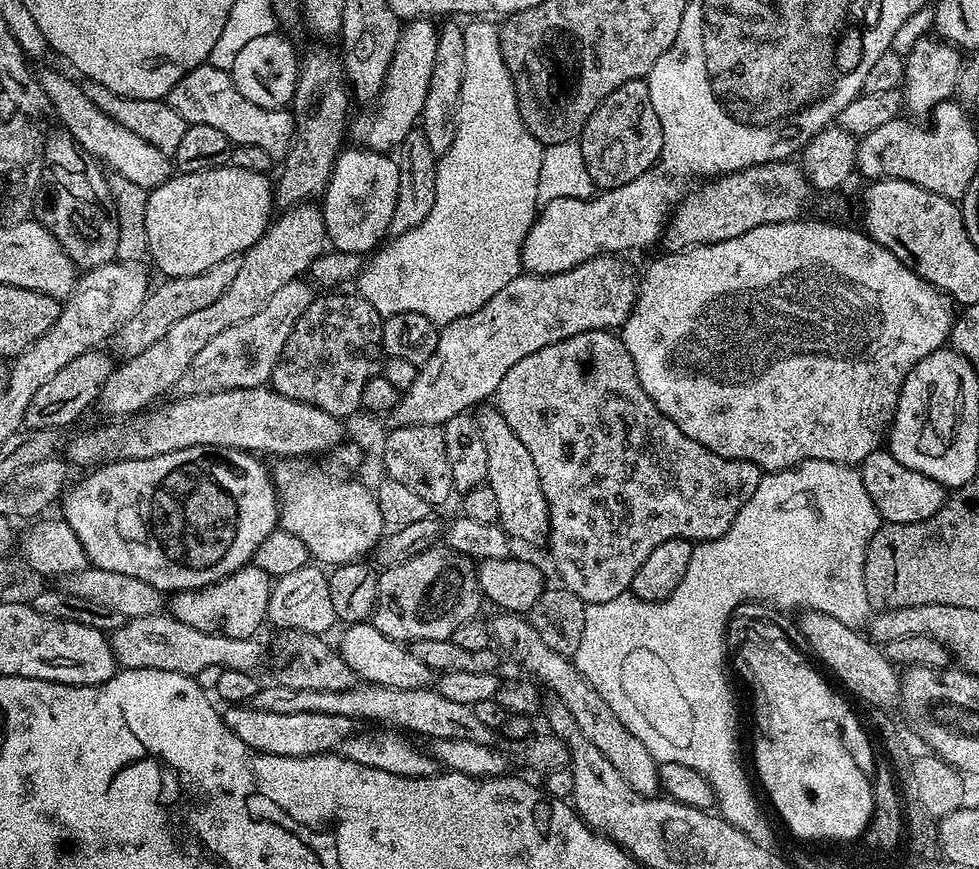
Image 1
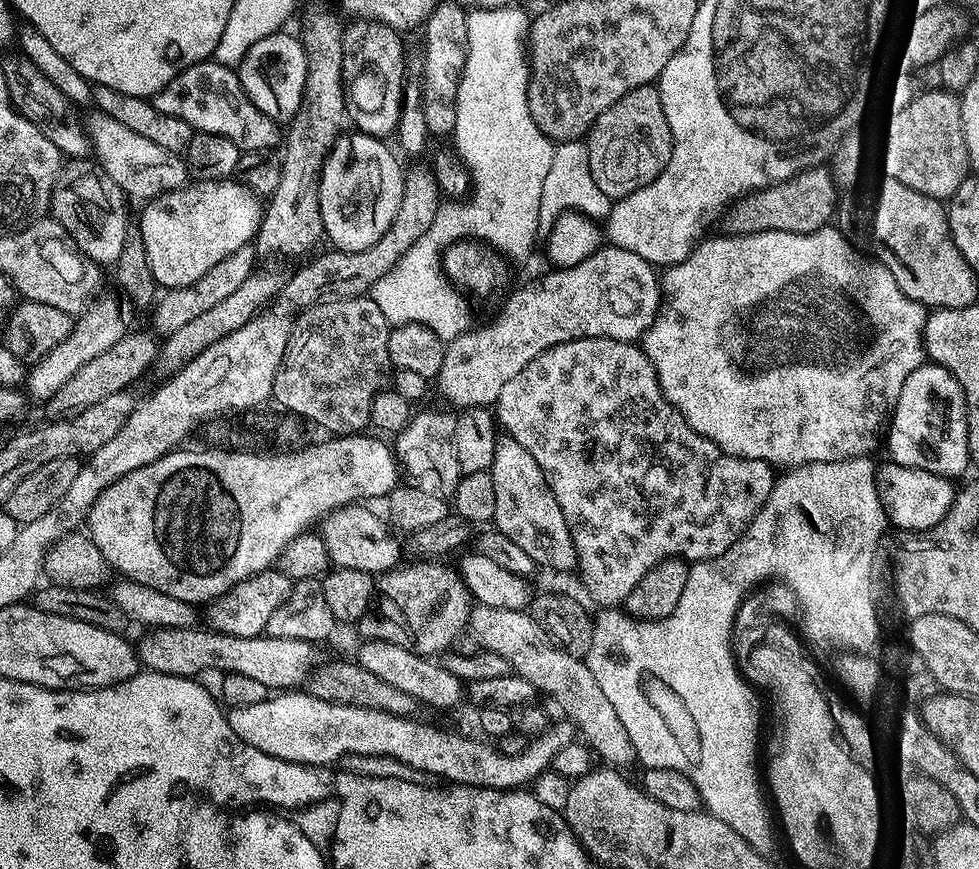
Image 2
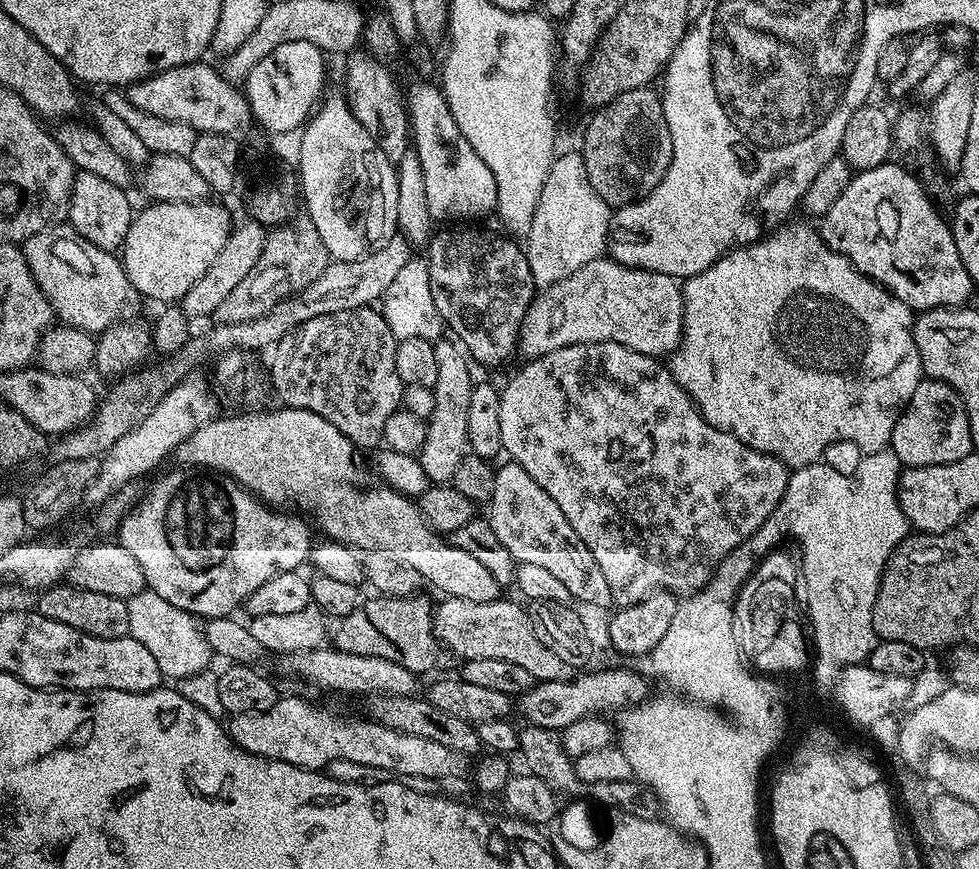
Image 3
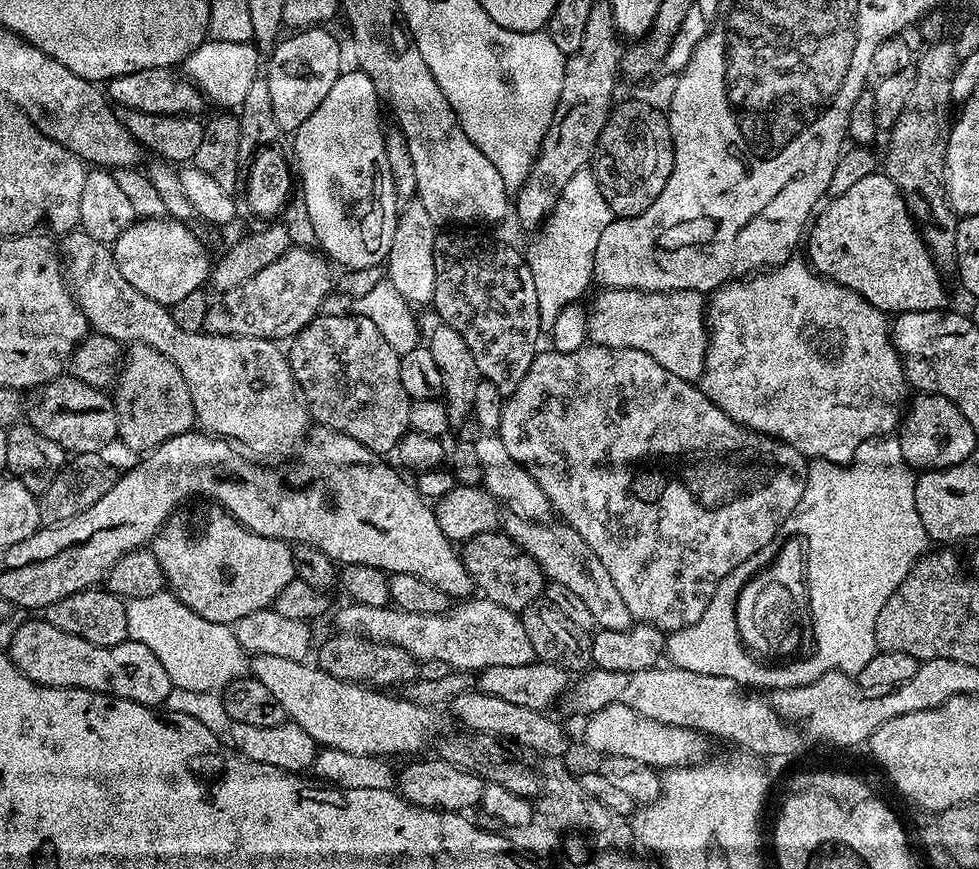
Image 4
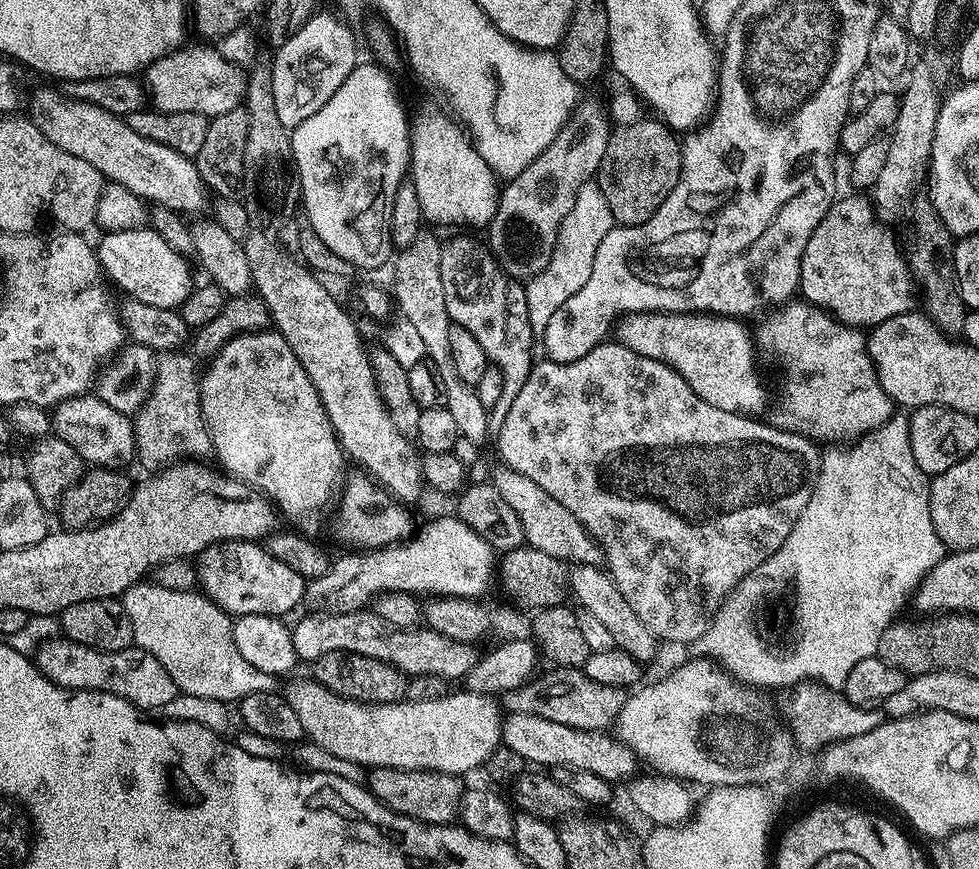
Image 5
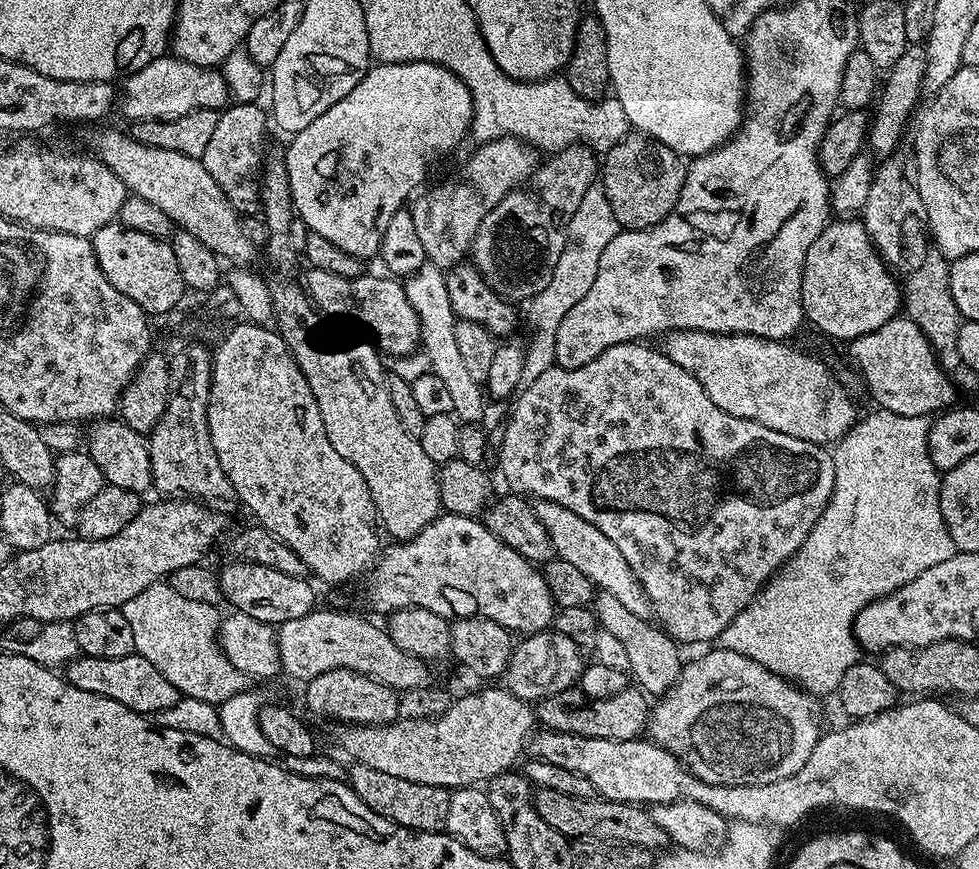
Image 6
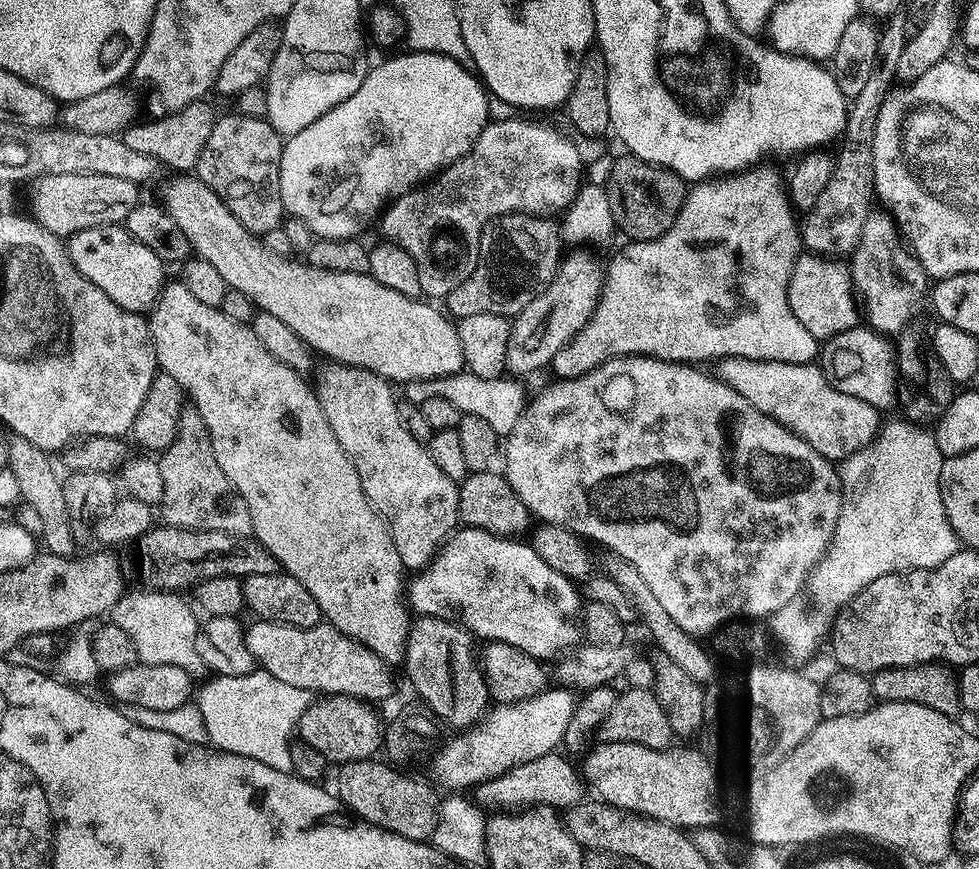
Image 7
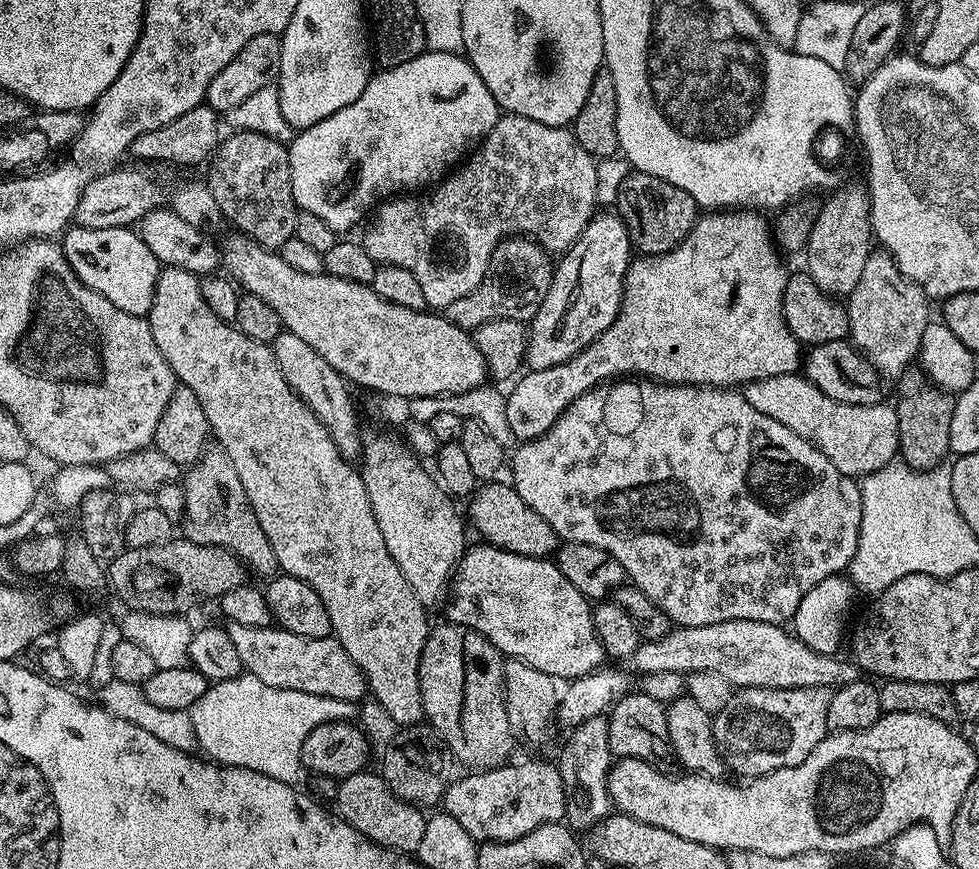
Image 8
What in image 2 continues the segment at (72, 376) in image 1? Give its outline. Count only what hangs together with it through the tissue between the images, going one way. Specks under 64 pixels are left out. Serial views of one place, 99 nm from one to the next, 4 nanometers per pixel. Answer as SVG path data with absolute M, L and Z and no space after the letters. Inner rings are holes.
M125 331L124 336L118 338L114 346L110 346L110 350L105 350L104 353L98 354L98 358L86 362L86 366L82 366L82 370L78 370L78 374L74 374L74 378L66 382L66 386L62 386L51 396L46 407L56 412L52 414L71 414L82 411L86 406L94 406L94 402L102 402L106 394L131 389L131 384L155 362L156 356L158 360L161 355L161 341L156 341L157 333L152 332Z

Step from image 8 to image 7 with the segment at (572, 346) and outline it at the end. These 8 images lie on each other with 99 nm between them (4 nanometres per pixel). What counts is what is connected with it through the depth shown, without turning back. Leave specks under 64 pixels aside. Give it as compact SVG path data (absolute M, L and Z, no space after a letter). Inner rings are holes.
M565 255L556 269L556 277L544 291L512 320L510 342L506 346L505 369L513 377L525 378L539 368L547 369L554 354L562 350L592 317L600 300L602 268L590 256Z

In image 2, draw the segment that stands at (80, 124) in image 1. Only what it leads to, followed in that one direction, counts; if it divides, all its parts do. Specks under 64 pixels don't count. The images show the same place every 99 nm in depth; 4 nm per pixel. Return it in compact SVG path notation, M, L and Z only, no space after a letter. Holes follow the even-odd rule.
M96 114L92 120L90 118L88 129L93 142L92 152L101 171L117 182L127 197L149 200L187 185L190 173L179 153L155 145L143 138L142 134L127 129L120 122L115 122L114 118L103 114Z

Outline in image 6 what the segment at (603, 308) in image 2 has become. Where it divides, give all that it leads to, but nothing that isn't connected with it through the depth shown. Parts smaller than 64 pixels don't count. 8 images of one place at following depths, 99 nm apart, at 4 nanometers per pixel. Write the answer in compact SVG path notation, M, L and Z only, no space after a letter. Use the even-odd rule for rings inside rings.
M676 330L667 333L663 340L662 350L666 354L666 358L670 358L670 362L678 362L678 366L682 366L682 370L686 370L686 374L694 374L694 378L698 378L698 382L704 387L706 394L710 394L710 402L714 402L714 406L726 410L726 414L734 414L738 418L753 420L770 430L778 430L778 434L790 434L790 438L802 438L802 442L810 442L821 446L835 445L836 441L842 439L856 424L858 419L856 404L848 397L847 390L836 381L835 374L816 357L807 356L806 353L791 348L791 343L767 340L761 336L743 336L737 332L703 332L702 330Z

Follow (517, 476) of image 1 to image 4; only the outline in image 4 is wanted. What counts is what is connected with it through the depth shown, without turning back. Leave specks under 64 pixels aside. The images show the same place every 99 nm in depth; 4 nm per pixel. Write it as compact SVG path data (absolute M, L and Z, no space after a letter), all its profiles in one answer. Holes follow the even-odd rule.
M508 514L503 517L502 528L519 548L526 550L526 554L536 559L549 581L562 583L567 589L571 589L583 601L583 604L587 605L587 609L594 616L597 629L626 630L631 628L634 621L630 609L626 607L625 600L618 594L614 581L606 571L606 566L602 566L598 554L594 554L594 550L586 546L582 534L578 534L568 524L552 523L525 520L523 516Z

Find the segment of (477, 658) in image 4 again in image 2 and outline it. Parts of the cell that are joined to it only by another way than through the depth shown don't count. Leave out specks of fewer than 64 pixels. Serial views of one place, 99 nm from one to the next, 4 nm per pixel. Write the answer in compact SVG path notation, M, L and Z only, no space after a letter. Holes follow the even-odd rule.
M481 604L469 611L466 632L472 637L477 649L502 654L502 658L510 662L515 675L526 678L526 682L535 686L539 693L553 696L564 711L561 713L576 725L583 743L599 759L600 756L604 759L601 761L612 762L616 756L615 763L620 765L633 759L632 743L626 728L622 722L618 722L614 705L607 700L594 674L590 674L587 663L581 657L571 656L566 654L566 650L557 648L527 611L498 610Z

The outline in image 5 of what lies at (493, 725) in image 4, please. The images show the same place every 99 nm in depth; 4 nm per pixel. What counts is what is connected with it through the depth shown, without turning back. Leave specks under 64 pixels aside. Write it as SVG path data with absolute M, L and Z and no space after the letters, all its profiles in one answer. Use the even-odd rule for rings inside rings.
M510 712L503 717L500 725L500 739L503 747L514 750L514 754L522 754L529 765L544 770L590 770L590 774L598 774L598 778L613 782L627 781L637 771L638 759L635 753L607 731L587 732L574 726L561 726L559 722L550 722L534 714Z

